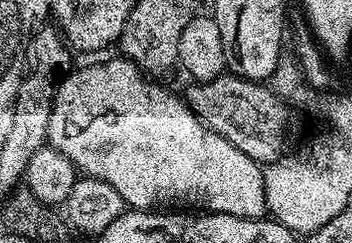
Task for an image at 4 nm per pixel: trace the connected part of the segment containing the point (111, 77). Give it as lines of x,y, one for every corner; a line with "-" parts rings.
116,55
113,61
108,61
105,65
88,65
85,69
80,69
80,67
73,68
72,72
61,80
52,100
47,144
51,148
62,151
62,155
66,155
66,159
74,162
77,170
83,176
102,179
106,183
110,183
110,187
114,187
114,191
118,191
118,195
122,195
125,206
133,209
156,211
161,207
176,206
206,213
238,215
239,217
264,217
268,207
266,191
264,190
264,169
261,168
257,161
250,159
250,155
242,155
242,151
238,151
238,147
234,147
234,143
230,143
230,139
222,139
222,135
205,129
200,118
190,108
183,96
175,97
170,90
163,89
162,86
155,85
152,81
155,80
145,76
133,61
127,60
120,55

